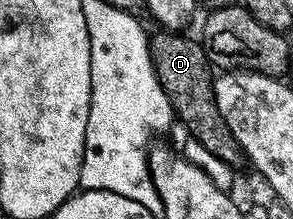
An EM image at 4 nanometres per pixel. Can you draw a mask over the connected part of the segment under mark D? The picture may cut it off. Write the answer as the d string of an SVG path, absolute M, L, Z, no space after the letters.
M160 29L157 32L149 36L150 58L157 78L160 79L160 85L164 87L169 103L174 109L175 118L179 123L181 121L198 145L211 152L225 165L233 169L245 166L246 155L224 122L220 109L216 107L214 73L201 42L195 38L192 40L182 37L186 35L174 31Z

